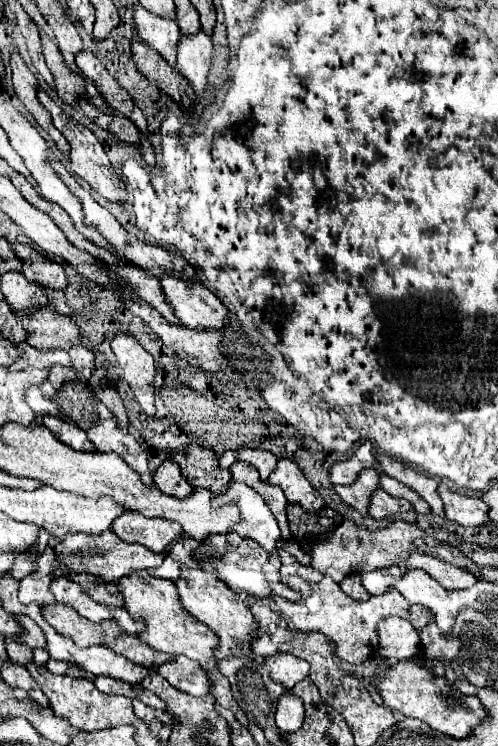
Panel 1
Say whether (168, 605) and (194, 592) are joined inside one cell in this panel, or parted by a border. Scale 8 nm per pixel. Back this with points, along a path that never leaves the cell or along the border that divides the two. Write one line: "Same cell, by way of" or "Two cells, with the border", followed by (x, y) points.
Two cells, with the border (173, 581), (176, 585), (182, 608), (190, 616), (193, 616), (193, 619), (199, 620), (216, 634), (218, 643), (213, 649), (213, 653), (217, 661)

